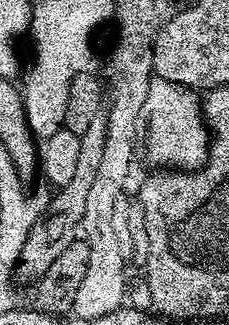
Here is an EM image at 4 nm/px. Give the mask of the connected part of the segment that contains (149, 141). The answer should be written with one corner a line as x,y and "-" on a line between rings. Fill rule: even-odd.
151,79
148,86
148,98
144,98
144,106
140,106
140,118
138,119
137,147
140,156
148,163
154,164
158,170
193,170
202,167
210,155
210,130
206,118
202,114
202,100
199,93
193,88
186,88
176,82

